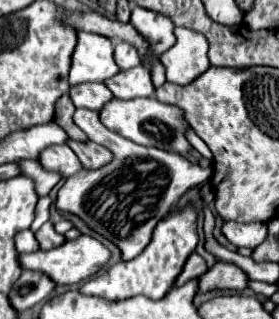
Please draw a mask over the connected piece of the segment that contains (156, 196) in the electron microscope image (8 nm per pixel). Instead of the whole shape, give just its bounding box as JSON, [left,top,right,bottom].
[38,109,212,261]

